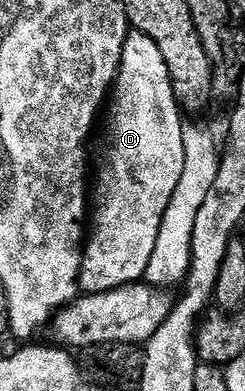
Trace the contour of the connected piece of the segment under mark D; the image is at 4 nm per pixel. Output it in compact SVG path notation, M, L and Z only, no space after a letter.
M130 30L124 45L123 57L121 58L121 69L117 74L117 82L113 84L111 98L107 103L107 115L109 120L105 123L105 148L101 151L101 160L95 163L95 182L91 187L91 230L83 243L83 254L81 256L81 277L79 287L86 295L98 295L107 293L111 289L119 289L128 283L139 283L144 280L147 273L147 265L151 262L151 253L155 253L155 241L159 241L159 225L163 225L163 217L167 213L167 205L171 205L171 197L175 197L175 189L179 189L179 177L183 177L183 165L185 164L185 146L183 145L183 133L186 124L181 123L182 108L177 102L173 92L173 82L169 76L167 65L163 61L163 53L159 53L159 45L151 41L141 31Z

